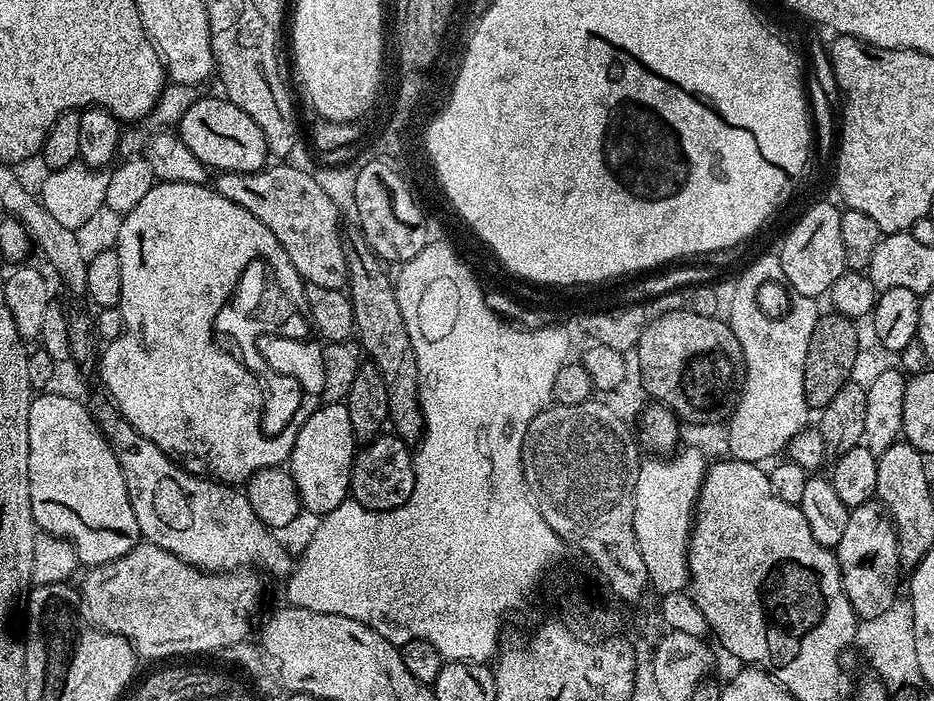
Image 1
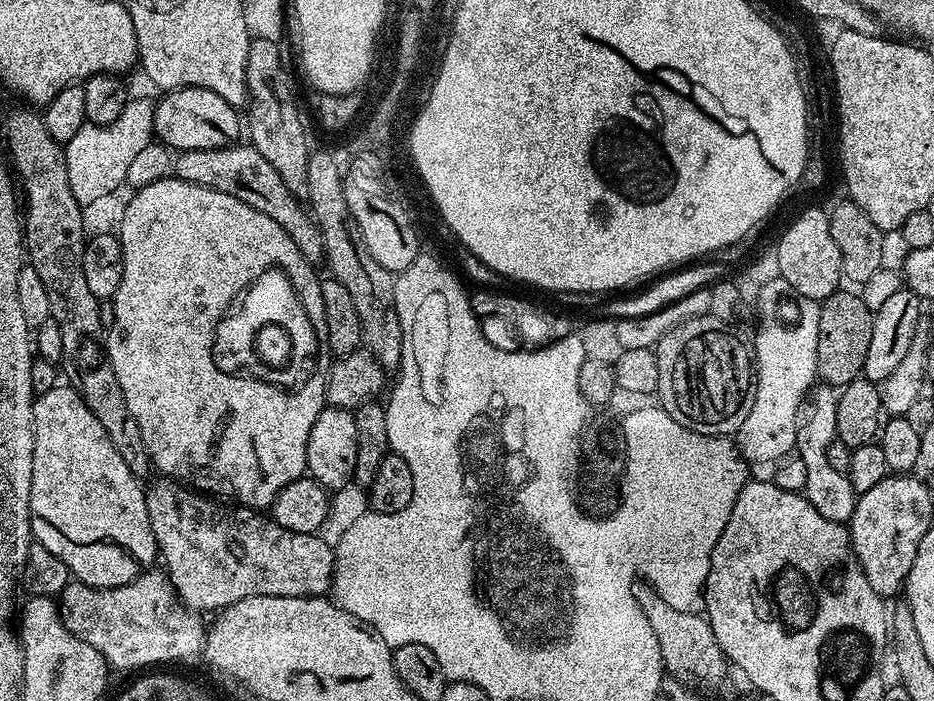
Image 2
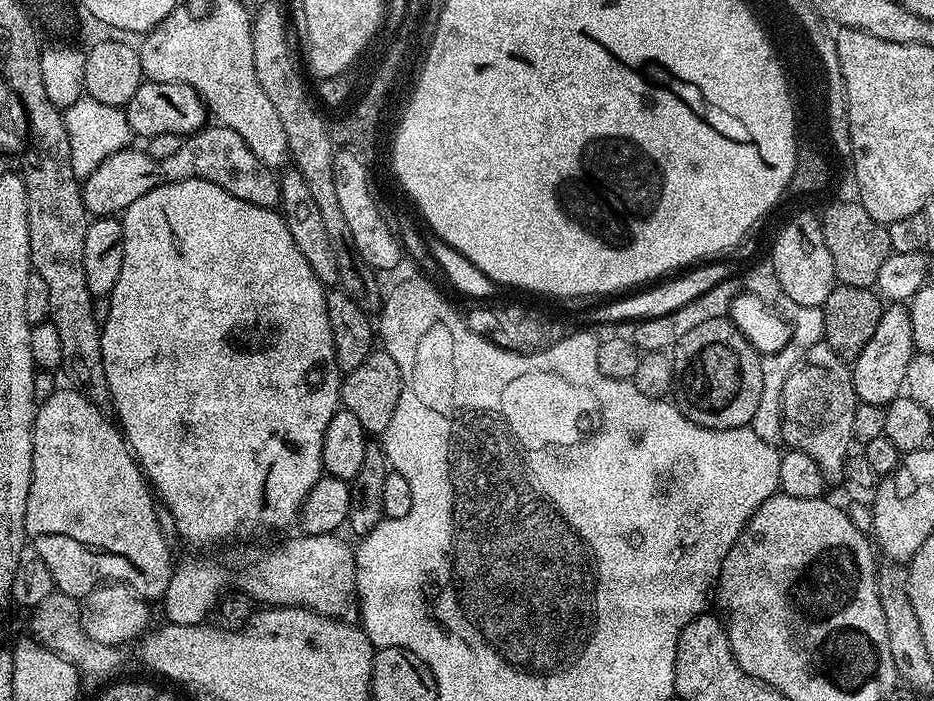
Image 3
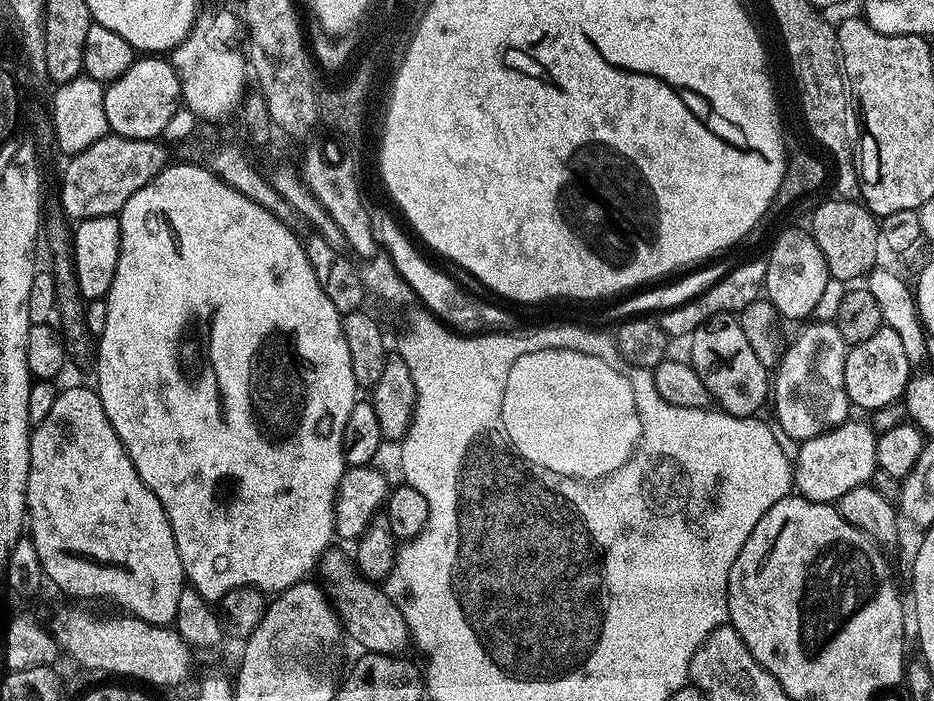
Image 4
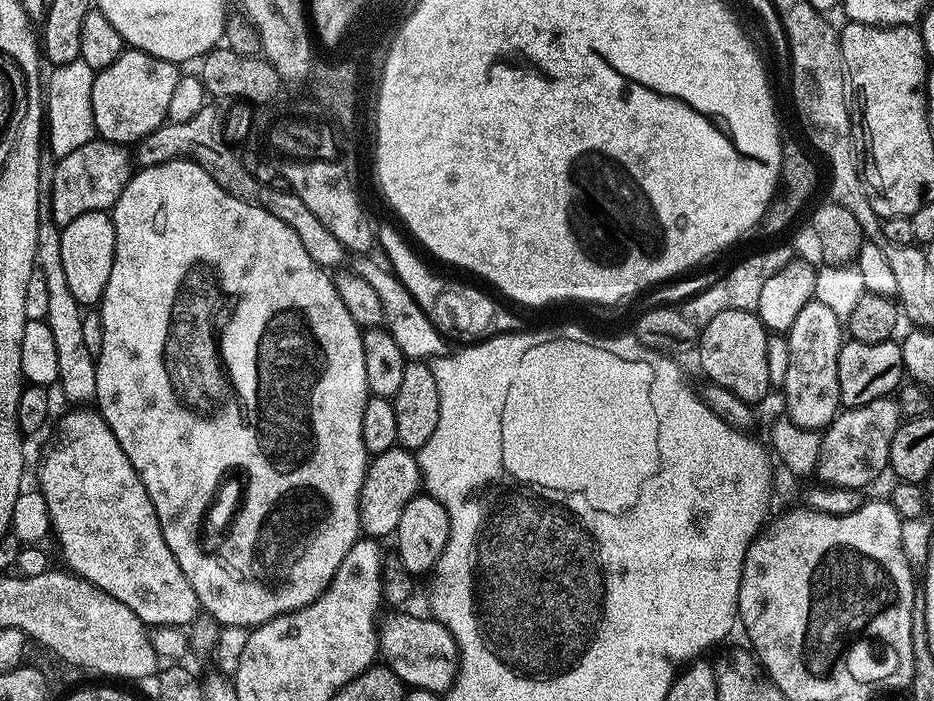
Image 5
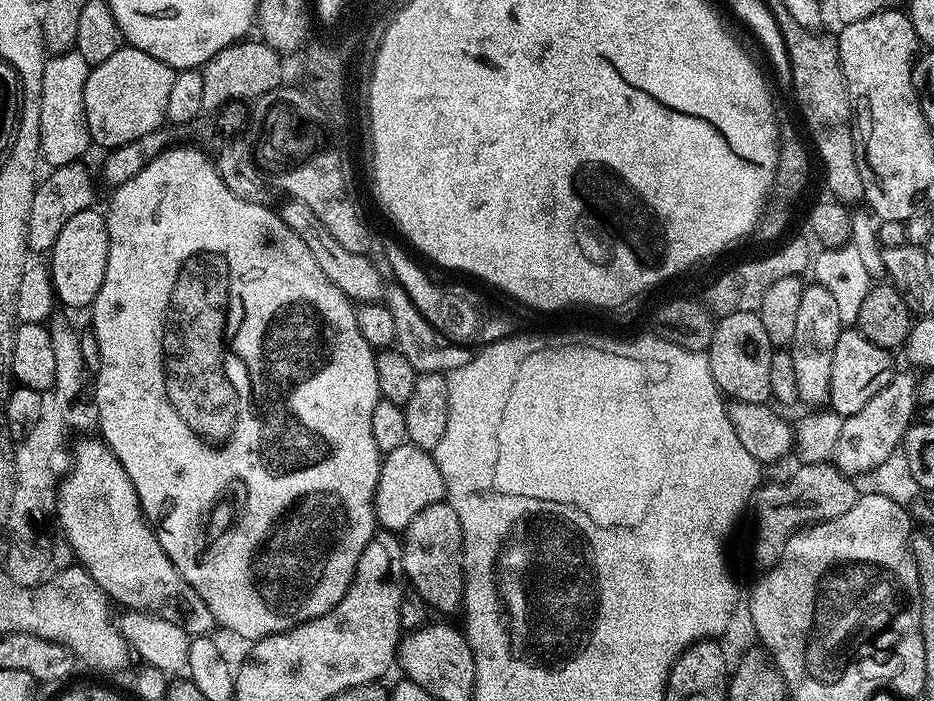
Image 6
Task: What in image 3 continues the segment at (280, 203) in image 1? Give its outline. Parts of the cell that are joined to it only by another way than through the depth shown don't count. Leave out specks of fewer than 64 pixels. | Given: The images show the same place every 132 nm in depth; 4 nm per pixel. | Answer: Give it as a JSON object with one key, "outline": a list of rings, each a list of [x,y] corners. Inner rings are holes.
{"outline":[[[205,126],[198,132],[184,137],[182,146],[170,158],[154,158],[147,150],[129,146],[110,154],[89,176],[83,177],[84,209],[93,217],[115,217],[123,214],[142,194],[150,194],[159,184],[173,184],[187,180],[205,180],[222,186],[234,198],[254,206],[276,208],[280,199],[280,182],[277,173],[267,168],[246,146],[234,130],[219,126]]]}

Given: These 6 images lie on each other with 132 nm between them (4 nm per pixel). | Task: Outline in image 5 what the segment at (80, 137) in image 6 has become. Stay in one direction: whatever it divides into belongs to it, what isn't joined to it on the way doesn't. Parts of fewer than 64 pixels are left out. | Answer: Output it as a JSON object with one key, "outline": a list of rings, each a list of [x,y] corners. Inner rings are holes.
{"outline":[[[79,59],[53,67],[51,71],[46,76],[46,147],[59,158],[74,154],[78,146],[86,146],[86,142],[97,139],[92,105],[96,73]]]}

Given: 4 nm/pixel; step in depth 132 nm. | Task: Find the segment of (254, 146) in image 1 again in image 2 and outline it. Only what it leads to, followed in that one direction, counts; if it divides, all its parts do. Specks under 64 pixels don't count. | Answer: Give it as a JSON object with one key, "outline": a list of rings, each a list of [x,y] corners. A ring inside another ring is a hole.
{"outline":[[[196,87],[174,88],[165,91],[155,101],[154,136],[177,153],[186,150],[214,150],[235,144],[242,136],[242,116],[230,102],[210,89]]]}

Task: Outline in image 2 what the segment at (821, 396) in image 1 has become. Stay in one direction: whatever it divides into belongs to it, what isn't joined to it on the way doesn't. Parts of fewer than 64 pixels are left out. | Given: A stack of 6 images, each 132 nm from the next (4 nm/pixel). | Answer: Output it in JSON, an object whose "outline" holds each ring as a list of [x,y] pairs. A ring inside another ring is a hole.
{"outline":[[[837,290],[820,305],[818,318],[818,358],[816,374],[823,383],[839,390],[864,371],[866,350],[870,350],[870,334],[874,313],[866,306],[863,295]]]}

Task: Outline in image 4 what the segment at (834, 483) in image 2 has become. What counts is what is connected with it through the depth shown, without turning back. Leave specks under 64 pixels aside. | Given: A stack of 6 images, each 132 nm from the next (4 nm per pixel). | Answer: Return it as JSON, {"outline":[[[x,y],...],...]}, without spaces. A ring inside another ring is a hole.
{"outline":[[[812,322],[808,326],[789,348],[787,345],[783,349],[770,388],[770,404],[776,407],[775,423],[778,428],[780,423],[779,431],[793,442],[831,432],[850,416],[850,401],[846,394],[849,345],[844,343],[842,334],[838,334],[835,323]]]}

